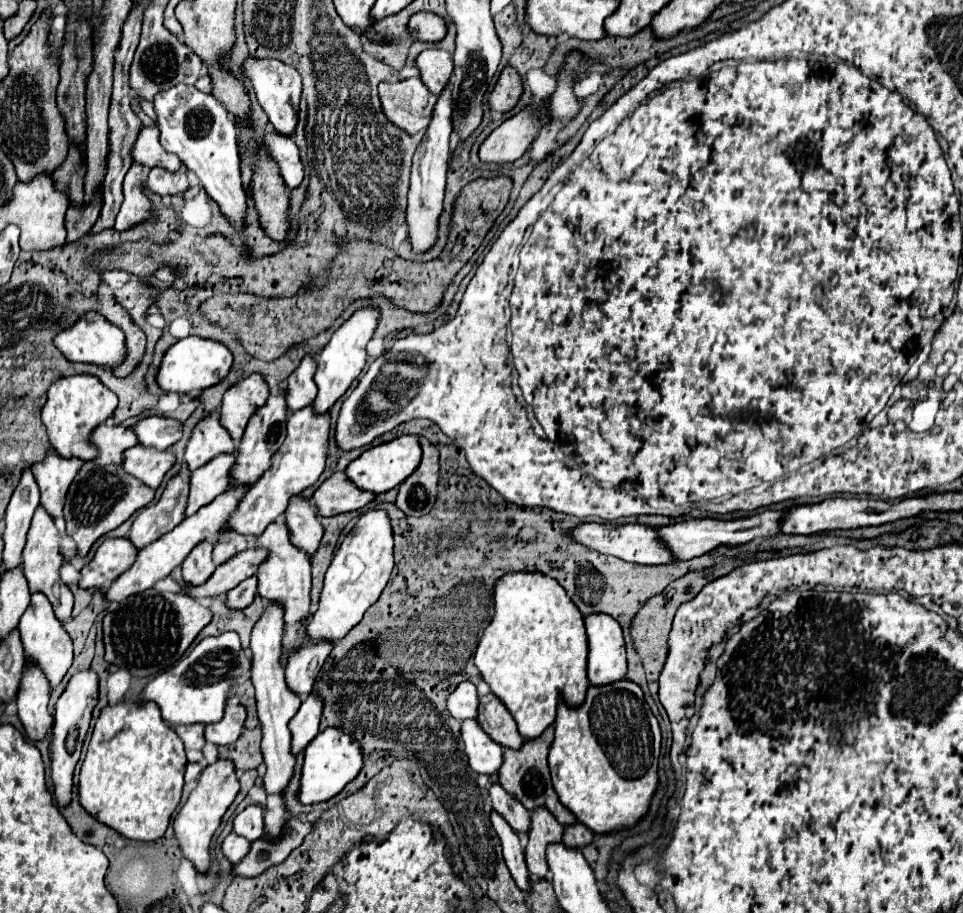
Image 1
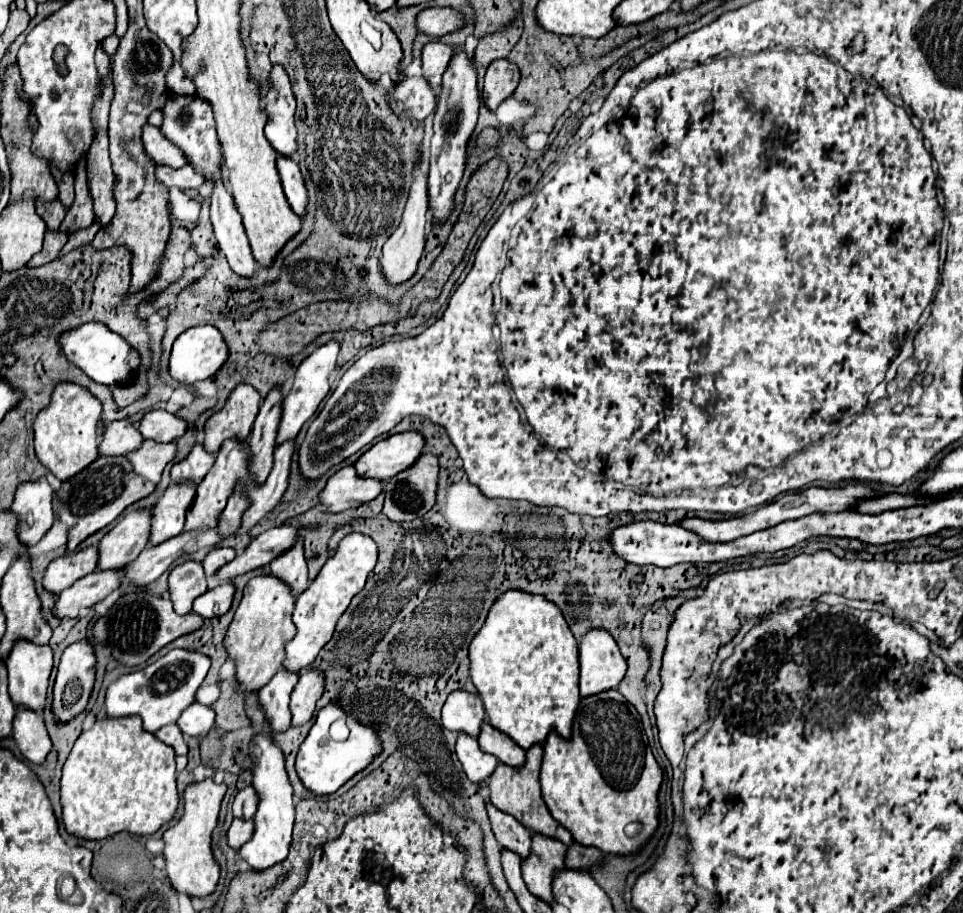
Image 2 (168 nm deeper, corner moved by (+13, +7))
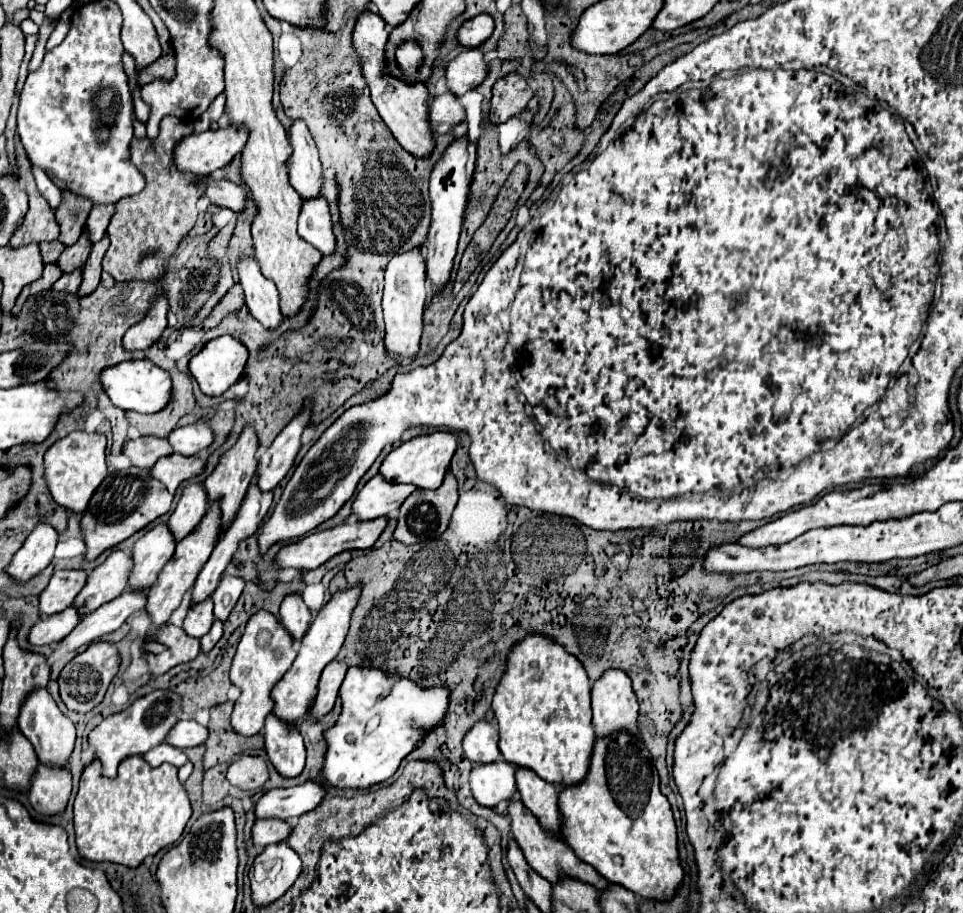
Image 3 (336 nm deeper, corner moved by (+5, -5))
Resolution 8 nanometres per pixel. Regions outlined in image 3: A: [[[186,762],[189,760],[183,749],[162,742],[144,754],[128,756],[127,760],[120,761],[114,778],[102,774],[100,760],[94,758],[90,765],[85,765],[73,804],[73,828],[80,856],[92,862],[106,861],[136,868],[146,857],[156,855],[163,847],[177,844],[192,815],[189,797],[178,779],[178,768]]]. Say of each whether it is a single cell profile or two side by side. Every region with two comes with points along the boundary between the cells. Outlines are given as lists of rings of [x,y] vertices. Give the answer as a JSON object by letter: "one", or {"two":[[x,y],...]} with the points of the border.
{"A":{"two":[[143,754],[143,758],[152,766],[167,762],[177,768]]}}

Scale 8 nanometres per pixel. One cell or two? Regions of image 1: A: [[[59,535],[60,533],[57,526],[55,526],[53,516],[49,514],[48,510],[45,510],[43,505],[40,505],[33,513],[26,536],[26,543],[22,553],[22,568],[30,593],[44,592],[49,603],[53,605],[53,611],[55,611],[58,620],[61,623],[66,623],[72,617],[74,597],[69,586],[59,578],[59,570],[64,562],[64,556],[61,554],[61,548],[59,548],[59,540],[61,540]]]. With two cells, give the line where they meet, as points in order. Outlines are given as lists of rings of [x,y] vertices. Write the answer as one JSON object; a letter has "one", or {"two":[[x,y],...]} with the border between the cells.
{"A":"one"}

